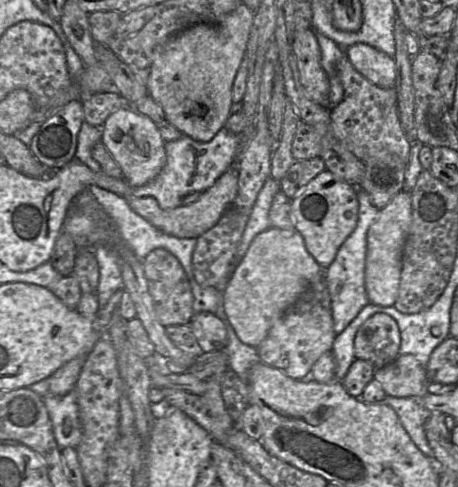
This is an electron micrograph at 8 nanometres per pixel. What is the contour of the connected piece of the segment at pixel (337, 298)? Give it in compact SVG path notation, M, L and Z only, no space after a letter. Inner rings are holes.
M358 190L359 201L358 223L353 233L341 245L335 260L327 267L325 284L330 294L334 331L341 334L356 318L360 311L370 303L366 291L365 270L367 257L367 232L371 225L376 223L380 211L371 201L370 196L363 190Z

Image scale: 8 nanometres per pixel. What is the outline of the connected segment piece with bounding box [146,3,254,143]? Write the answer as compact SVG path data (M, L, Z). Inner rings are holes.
M244 3L219 23L191 25L155 50L146 84L148 94L164 111L165 119L198 142L209 142L230 116L232 86L246 53L254 12Z

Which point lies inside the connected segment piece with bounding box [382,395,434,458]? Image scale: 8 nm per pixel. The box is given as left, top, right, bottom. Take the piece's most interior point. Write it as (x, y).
(413, 415)

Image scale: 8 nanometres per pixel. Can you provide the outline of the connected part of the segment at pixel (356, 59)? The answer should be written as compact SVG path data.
M356 43L343 49L345 57L367 80L381 88L394 88L395 58L365 43Z

